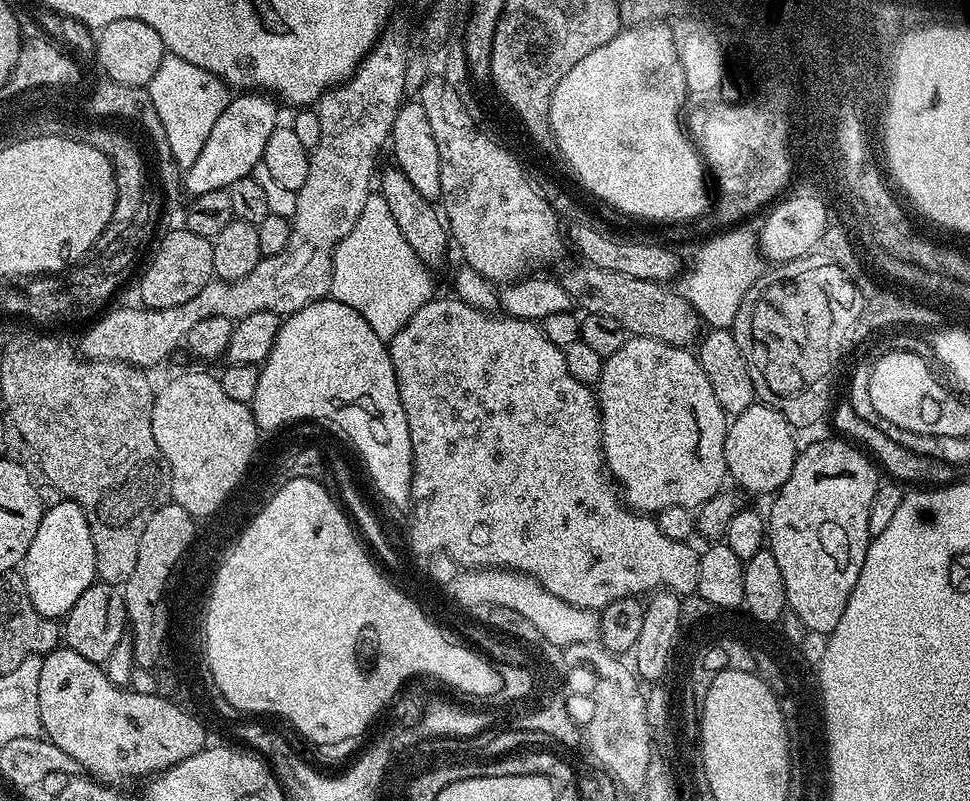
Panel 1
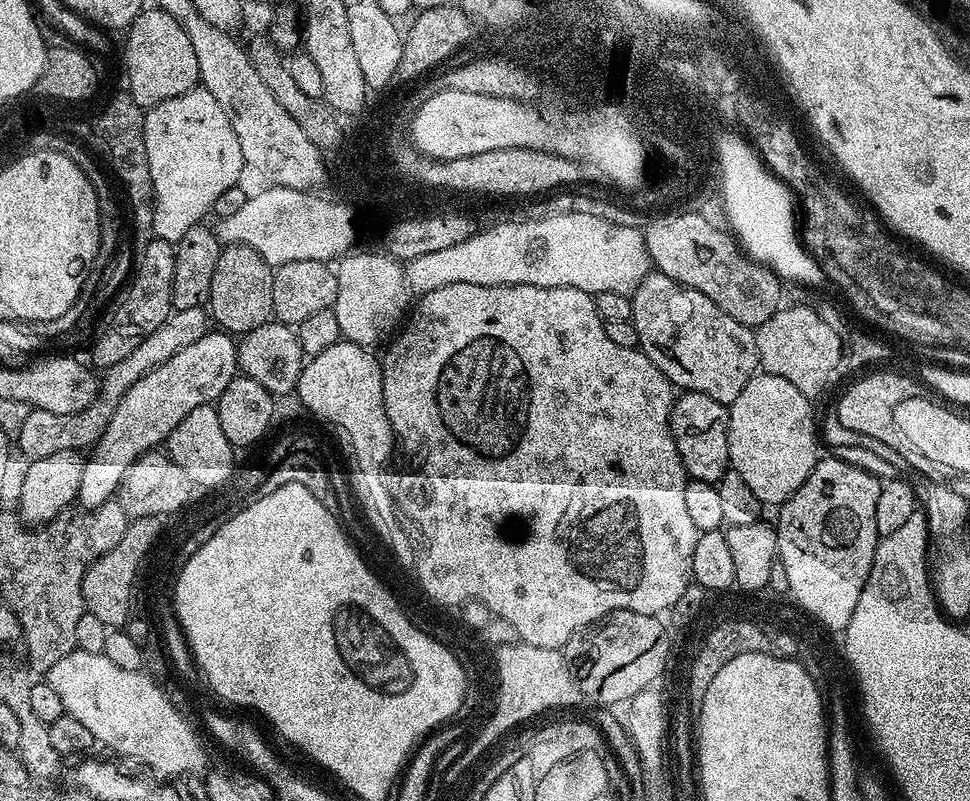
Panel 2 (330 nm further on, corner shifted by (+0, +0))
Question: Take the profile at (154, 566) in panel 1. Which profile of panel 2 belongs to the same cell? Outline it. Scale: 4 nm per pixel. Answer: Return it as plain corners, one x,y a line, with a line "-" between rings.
156,520
134,522
128,536
122,534
122,542
118,542
114,550
106,550
106,554
94,561
82,578
82,598
86,611
94,614
94,618
98,618
98,622
102,622
110,630
118,629
120,620
124,619
124,613
128,610
129,585
132,584
137,561
152,544
156,531

